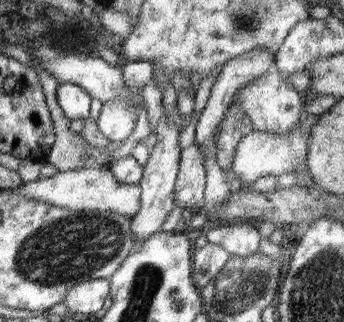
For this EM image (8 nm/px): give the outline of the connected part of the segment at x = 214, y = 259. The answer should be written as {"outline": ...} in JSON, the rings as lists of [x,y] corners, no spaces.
{"outline":[[[212,243],[196,249],[194,252],[195,282],[201,287],[206,286],[224,268],[231,254]]]}

